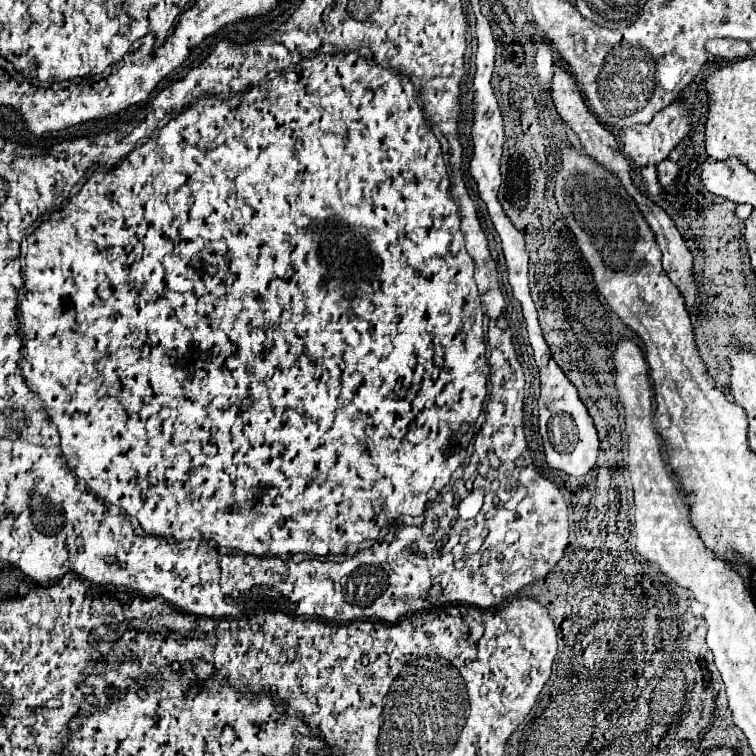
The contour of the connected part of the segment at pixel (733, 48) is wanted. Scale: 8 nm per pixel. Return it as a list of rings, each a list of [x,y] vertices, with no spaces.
[[[713,38],[707,42],[707,52],[713,54],[713,56],[721,56],[725,60],[741,60],[741,58],[747,58],[751,54],[751,48],[749,48],[749,42],[745,40],[729,40],[729,38]]]

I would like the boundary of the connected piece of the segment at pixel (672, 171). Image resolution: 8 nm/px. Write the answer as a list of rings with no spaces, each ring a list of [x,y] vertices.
[[[665,158],[659,166],[657,166],[657,172],[659,172],[659,182],[661,186],[667,186],[675,176],[677,176],[677,170],[679,170],[679,164]]]

